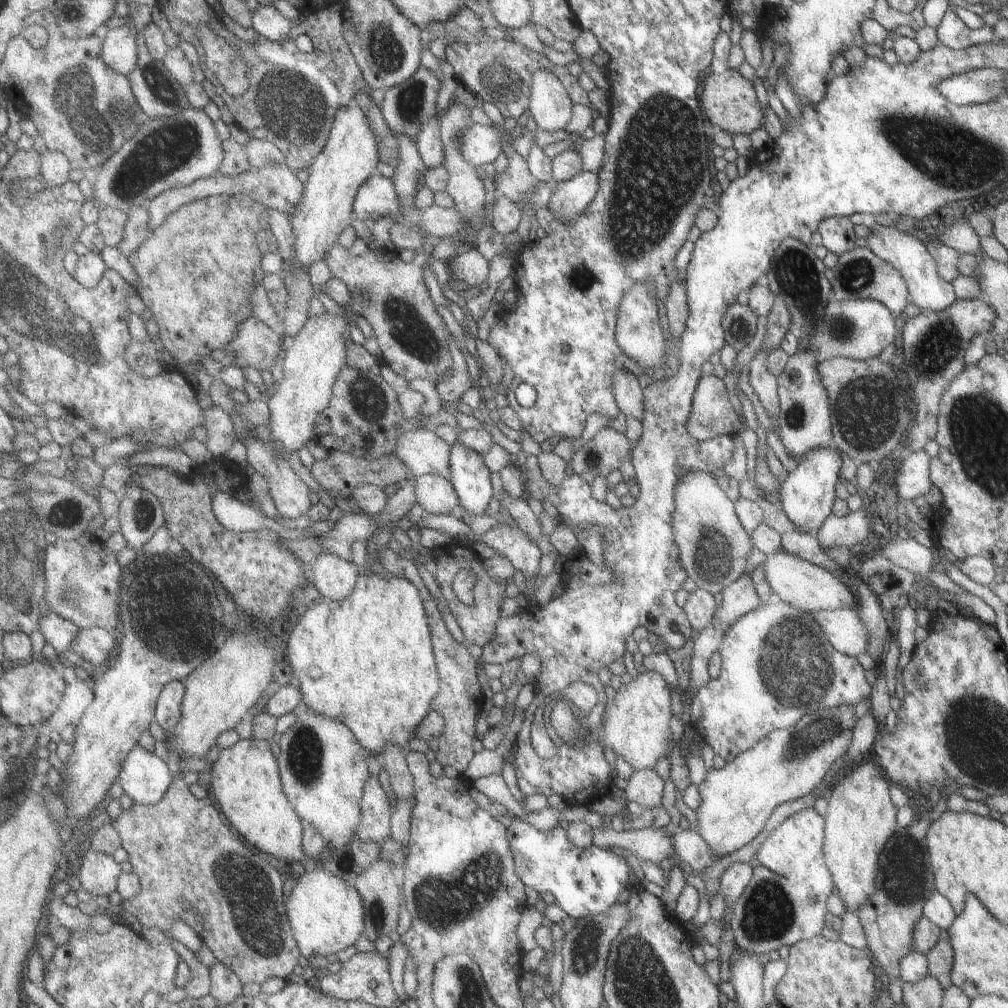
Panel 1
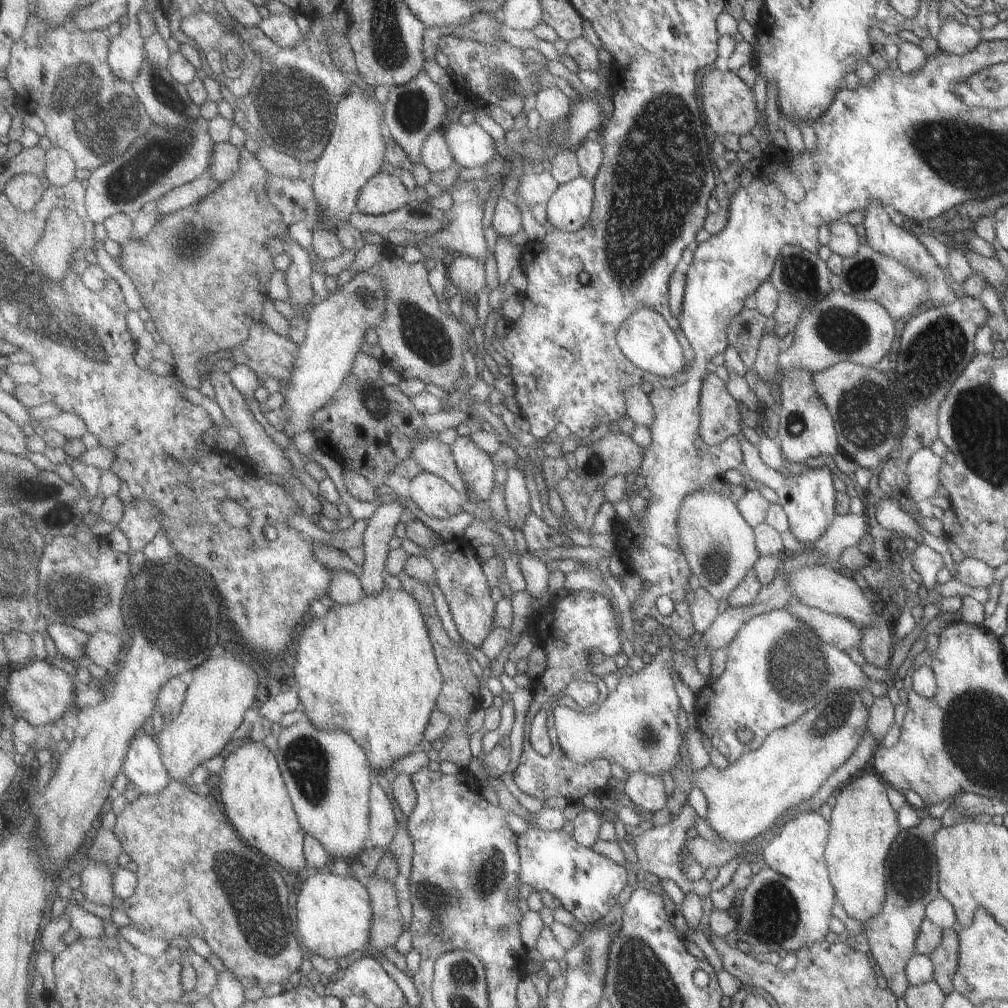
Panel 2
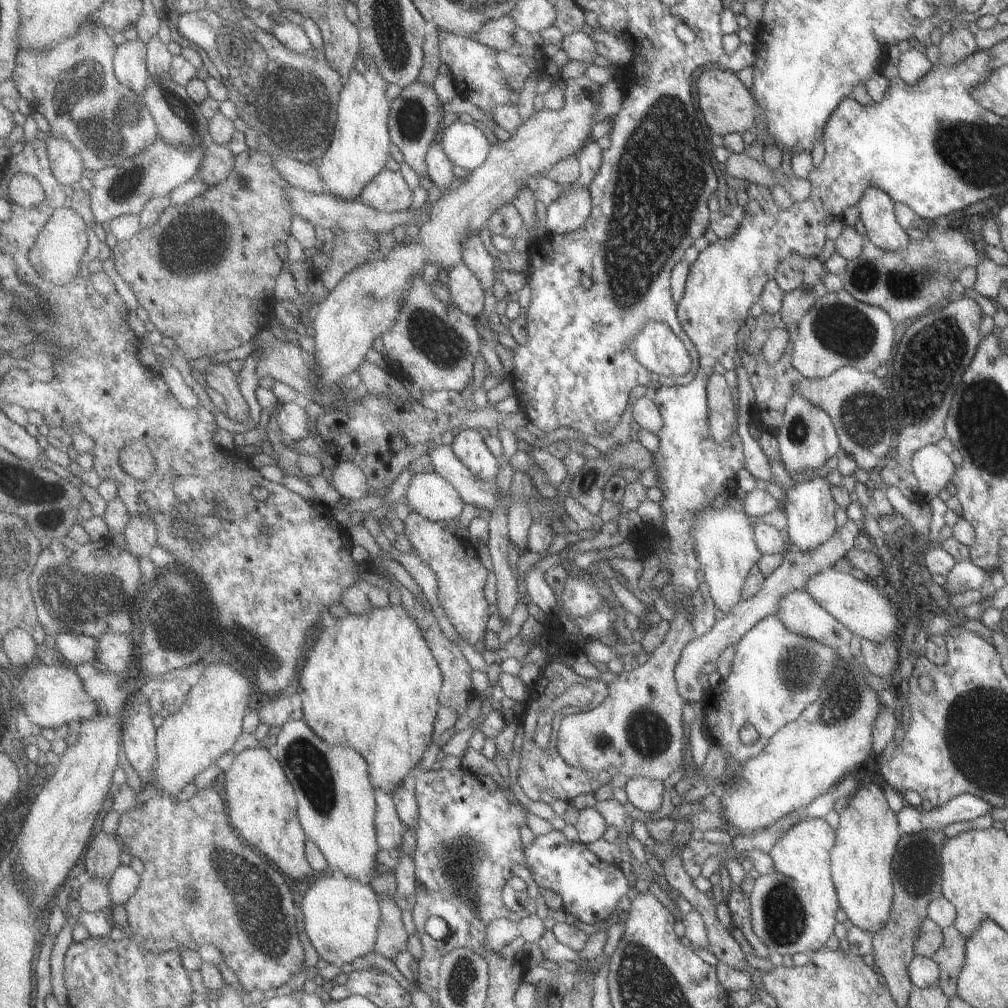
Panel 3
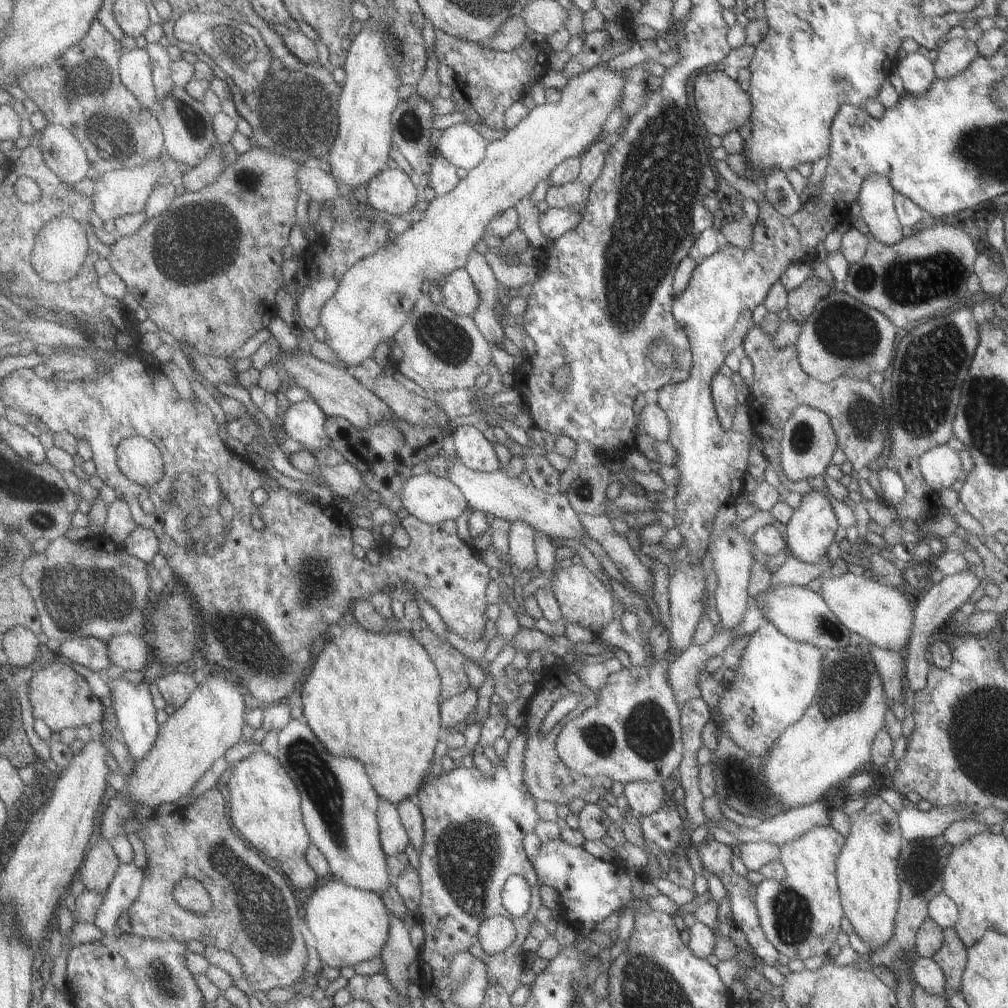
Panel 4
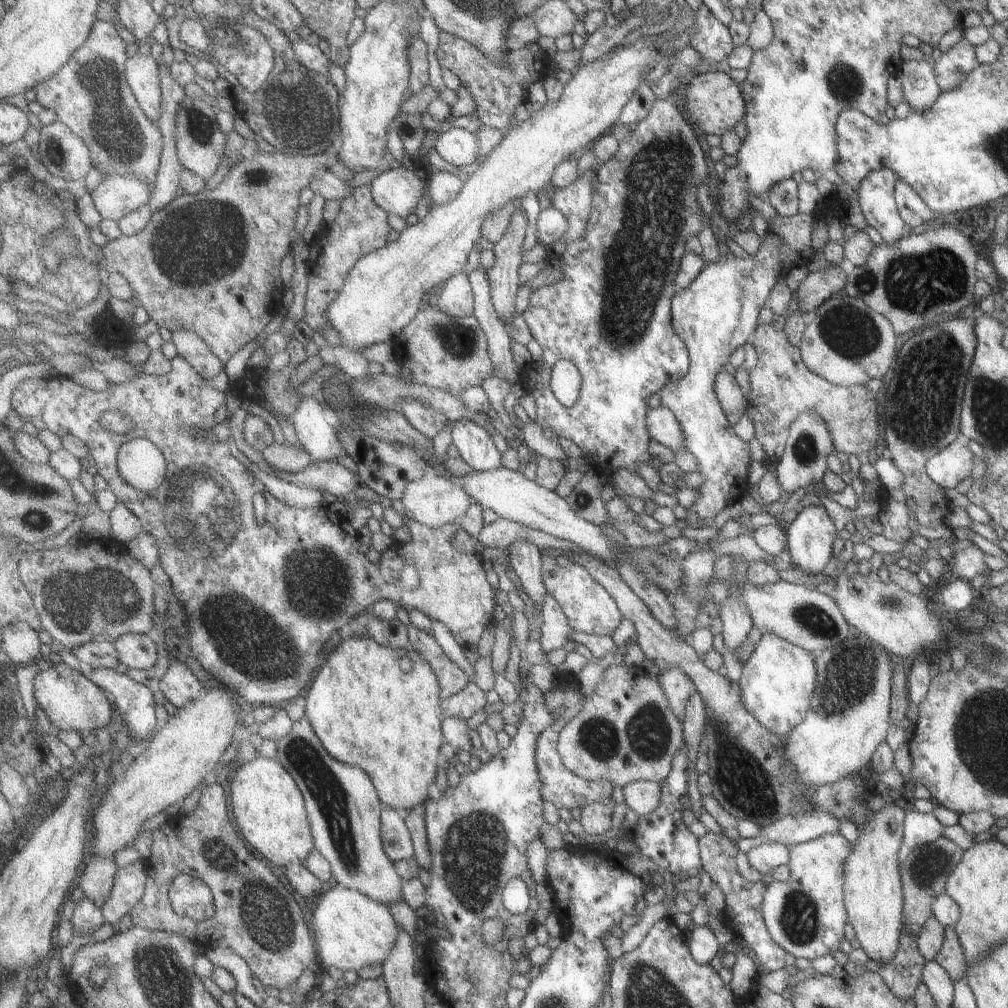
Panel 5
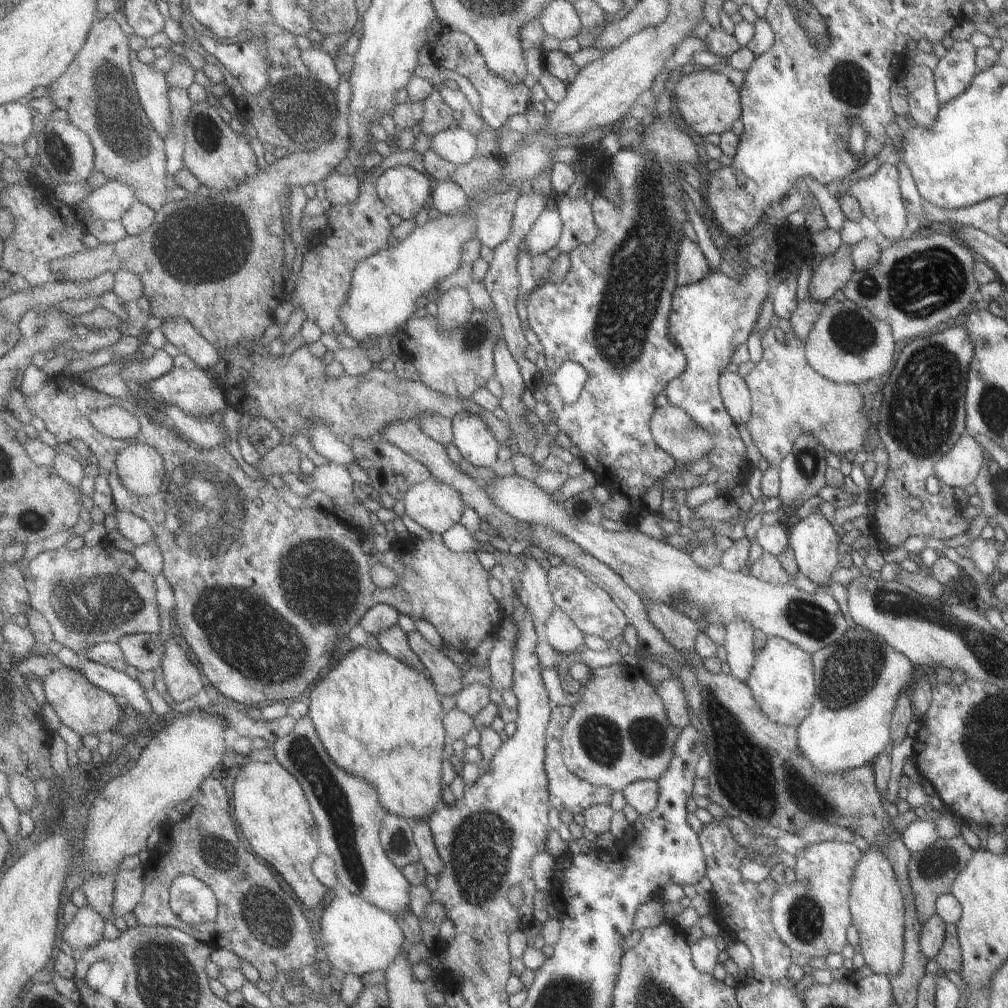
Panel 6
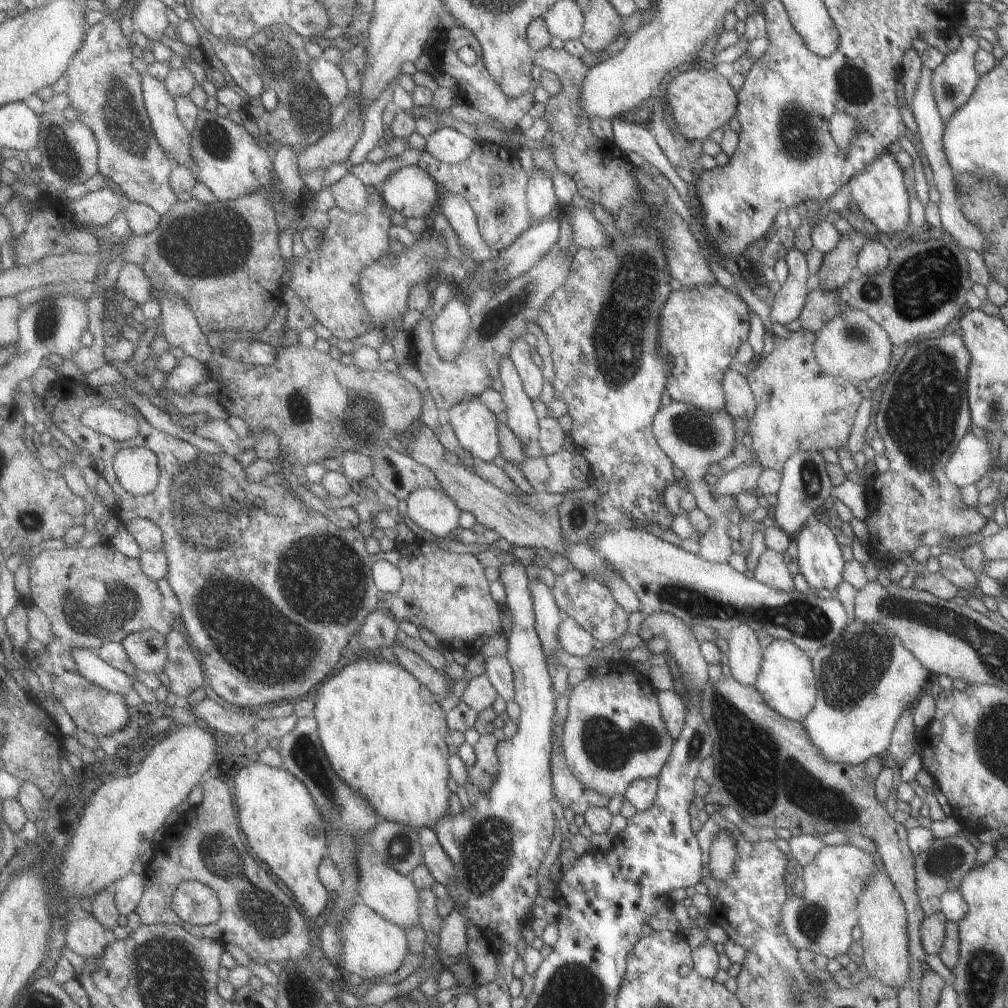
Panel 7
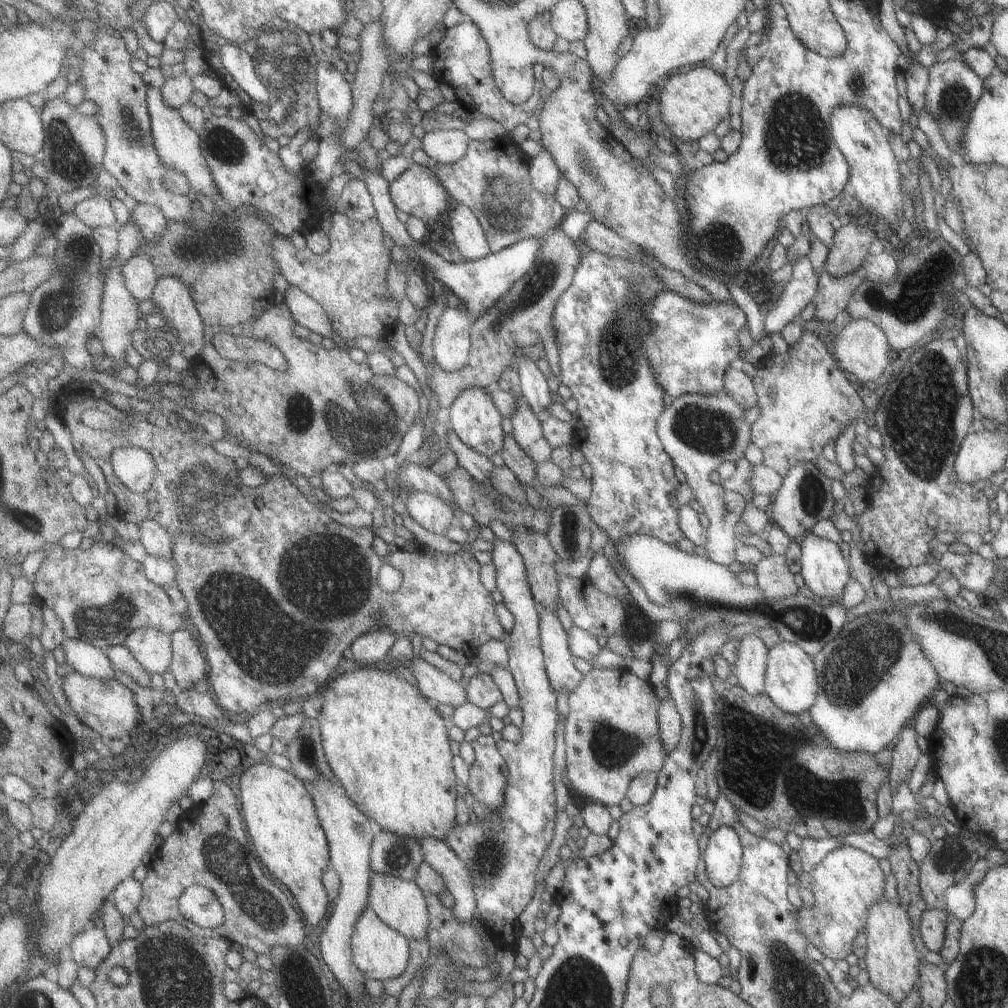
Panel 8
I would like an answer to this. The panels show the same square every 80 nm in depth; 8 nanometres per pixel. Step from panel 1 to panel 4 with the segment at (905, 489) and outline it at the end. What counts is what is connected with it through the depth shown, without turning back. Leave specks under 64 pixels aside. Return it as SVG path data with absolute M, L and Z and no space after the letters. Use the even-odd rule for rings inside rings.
M945 443L928 448L916 458L915 463L924 483L933 492L949 488L962 476L958 451L947 447Z

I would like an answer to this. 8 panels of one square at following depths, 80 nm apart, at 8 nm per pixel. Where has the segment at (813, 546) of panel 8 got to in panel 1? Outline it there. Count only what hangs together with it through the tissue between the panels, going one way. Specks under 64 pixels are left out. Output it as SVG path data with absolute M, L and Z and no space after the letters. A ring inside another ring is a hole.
M829 446L816 448L804 453L802 457L803 460L787 473L787 477L783 481L777 483L776 488L780 508L789 518L792 526L794 525L794 530L815 536L825 518L831 515L832 504L836 498L833 491L835 483L840 478L838 472L842 456L832 446Z

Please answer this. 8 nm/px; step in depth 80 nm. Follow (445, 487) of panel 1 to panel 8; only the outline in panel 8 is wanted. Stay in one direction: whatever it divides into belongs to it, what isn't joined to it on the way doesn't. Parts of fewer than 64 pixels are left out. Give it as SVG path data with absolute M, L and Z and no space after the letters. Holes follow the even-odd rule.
M412 491L407 496L407 510L419 526L439 535L458 523L452 505L425 491Z

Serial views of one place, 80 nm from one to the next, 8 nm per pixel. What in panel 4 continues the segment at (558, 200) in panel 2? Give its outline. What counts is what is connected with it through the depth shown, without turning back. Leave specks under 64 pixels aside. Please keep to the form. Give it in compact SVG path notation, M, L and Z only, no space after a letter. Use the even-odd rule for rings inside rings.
M549 208L540 218L541 232L551 241L561 238L566 232L573 230L584 217L584 212Z

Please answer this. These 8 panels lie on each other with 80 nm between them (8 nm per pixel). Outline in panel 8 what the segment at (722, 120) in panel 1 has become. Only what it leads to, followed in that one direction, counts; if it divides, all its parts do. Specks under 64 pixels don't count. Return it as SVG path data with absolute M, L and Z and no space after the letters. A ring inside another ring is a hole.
M699 64L686 73L670 75L662 84L660 114L662 122L677 142L699 140L717 128L717 124L727 116L727 102L731 90L722 74L705 64Z

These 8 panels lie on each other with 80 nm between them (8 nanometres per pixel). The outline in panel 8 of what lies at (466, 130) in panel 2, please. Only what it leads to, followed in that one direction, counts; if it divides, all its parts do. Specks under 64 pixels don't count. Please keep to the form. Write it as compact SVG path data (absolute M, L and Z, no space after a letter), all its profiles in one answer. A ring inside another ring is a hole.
M435 129L422 136L420 147L440 163L454 163L467 154L471 141L463 129Z

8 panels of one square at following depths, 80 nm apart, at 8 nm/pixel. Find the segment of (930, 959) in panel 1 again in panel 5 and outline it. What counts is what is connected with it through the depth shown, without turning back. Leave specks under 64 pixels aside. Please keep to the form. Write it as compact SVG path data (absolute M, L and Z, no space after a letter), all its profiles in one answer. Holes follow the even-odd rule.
M944 927L944 937L933 960L945 970L953 983L966 974L968 962L953 927Z

